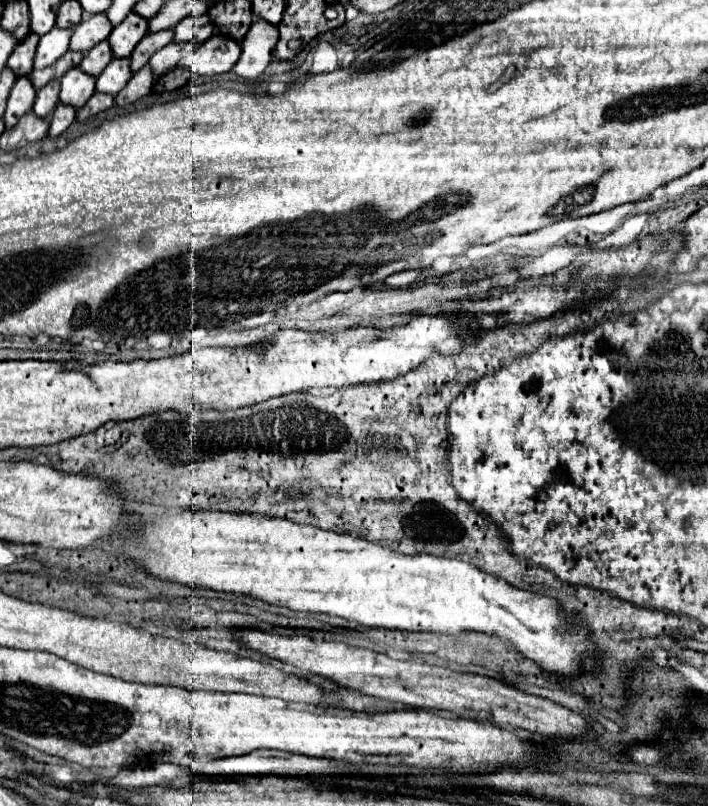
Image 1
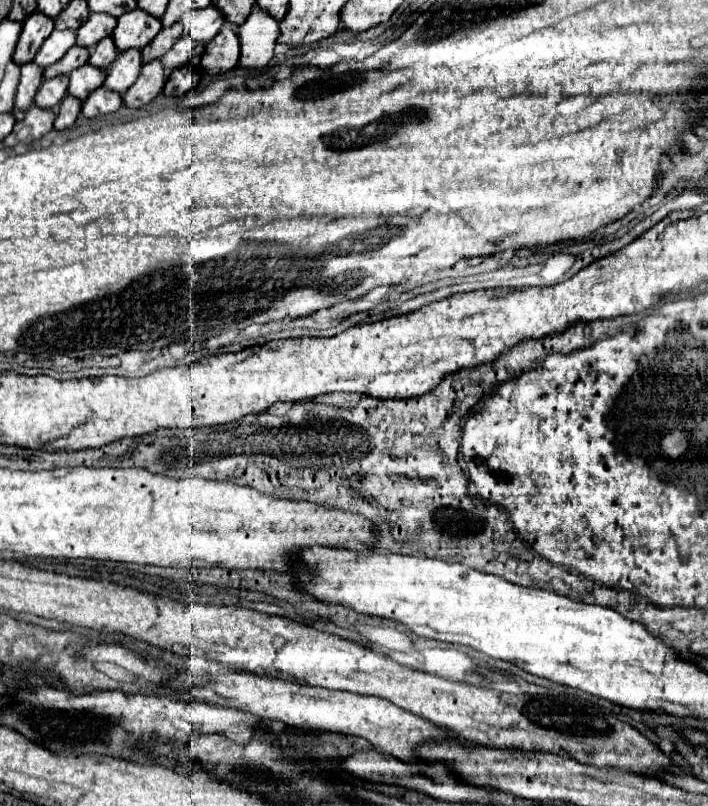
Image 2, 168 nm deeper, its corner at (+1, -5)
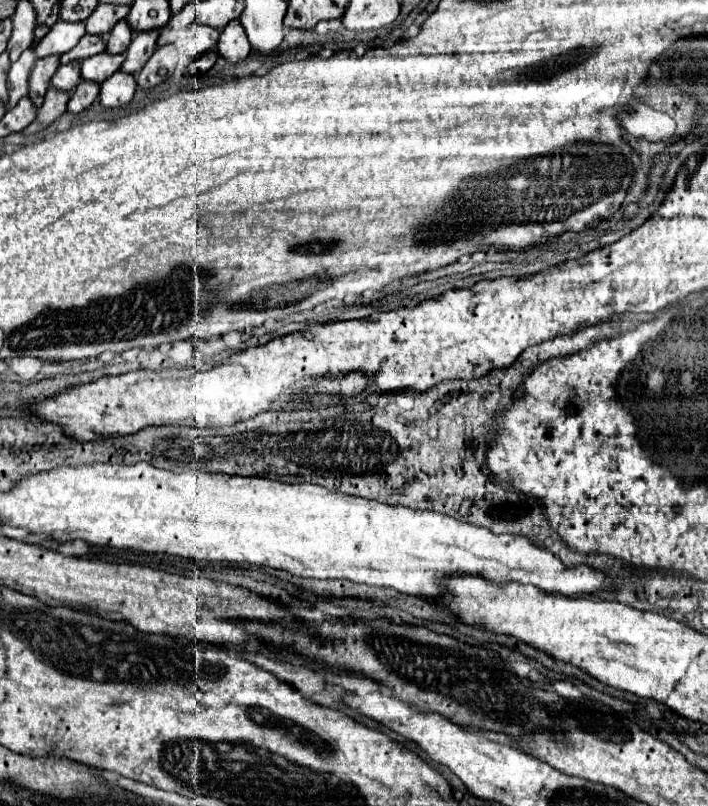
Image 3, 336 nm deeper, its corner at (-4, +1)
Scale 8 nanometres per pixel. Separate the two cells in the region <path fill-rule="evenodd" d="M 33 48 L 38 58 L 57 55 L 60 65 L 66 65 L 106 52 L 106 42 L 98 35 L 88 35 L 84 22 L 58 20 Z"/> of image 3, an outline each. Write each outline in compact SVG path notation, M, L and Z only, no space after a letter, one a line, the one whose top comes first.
M56 21L47 35L34 46L34 53L38 58L49 57L51 55L61 56L67 51L71 51L81 37L86 35L86 25L84 22Z
M83 35L79 43L60 56L60 65L66 65L70 61L82 61L93 57L93 55L99 55L106 52L106 42L105 39L99 37L98 35Z

